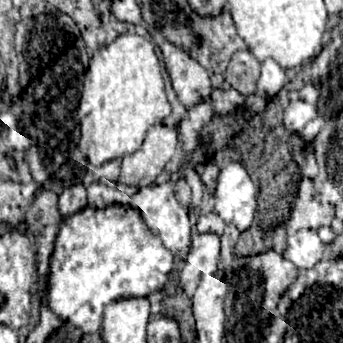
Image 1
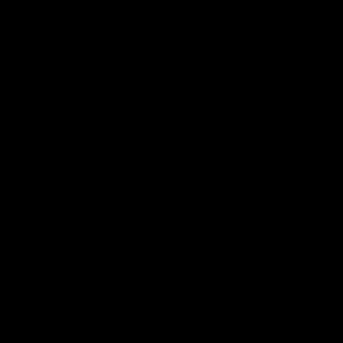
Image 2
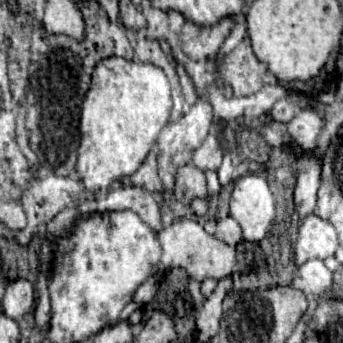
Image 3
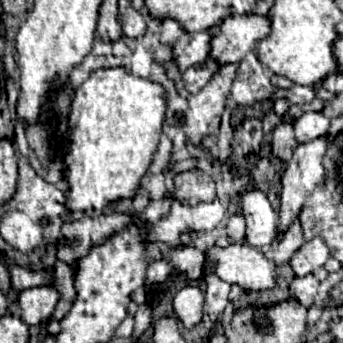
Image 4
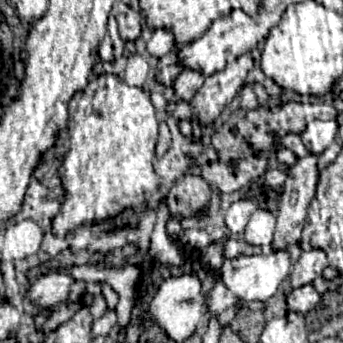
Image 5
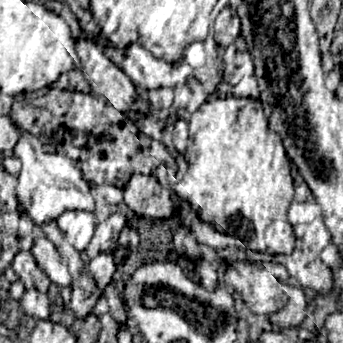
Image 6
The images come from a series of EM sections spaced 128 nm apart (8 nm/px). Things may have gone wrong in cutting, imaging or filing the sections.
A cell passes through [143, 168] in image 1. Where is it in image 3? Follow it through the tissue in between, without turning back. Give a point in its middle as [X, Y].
[177, 142]

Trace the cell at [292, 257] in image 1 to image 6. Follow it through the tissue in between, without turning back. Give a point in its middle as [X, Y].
[36, 305]

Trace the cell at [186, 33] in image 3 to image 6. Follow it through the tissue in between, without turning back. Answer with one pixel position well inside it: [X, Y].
[189, 97]

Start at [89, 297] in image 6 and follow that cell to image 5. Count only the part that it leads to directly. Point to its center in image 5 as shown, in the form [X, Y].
[300, 191]

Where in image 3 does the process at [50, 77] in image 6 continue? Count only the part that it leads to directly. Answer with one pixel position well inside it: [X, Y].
[294, 25]

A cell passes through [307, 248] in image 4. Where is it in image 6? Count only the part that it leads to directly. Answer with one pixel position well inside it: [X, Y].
[31, 278]

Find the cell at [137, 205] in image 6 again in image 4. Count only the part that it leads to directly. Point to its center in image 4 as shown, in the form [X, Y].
[196, 187]

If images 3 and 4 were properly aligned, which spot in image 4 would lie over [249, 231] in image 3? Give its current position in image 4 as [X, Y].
[252, 236]

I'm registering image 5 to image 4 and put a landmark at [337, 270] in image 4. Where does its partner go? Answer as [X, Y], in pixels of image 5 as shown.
[340, 268]

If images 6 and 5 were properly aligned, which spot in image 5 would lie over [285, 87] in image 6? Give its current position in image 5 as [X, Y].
[65, 80]

